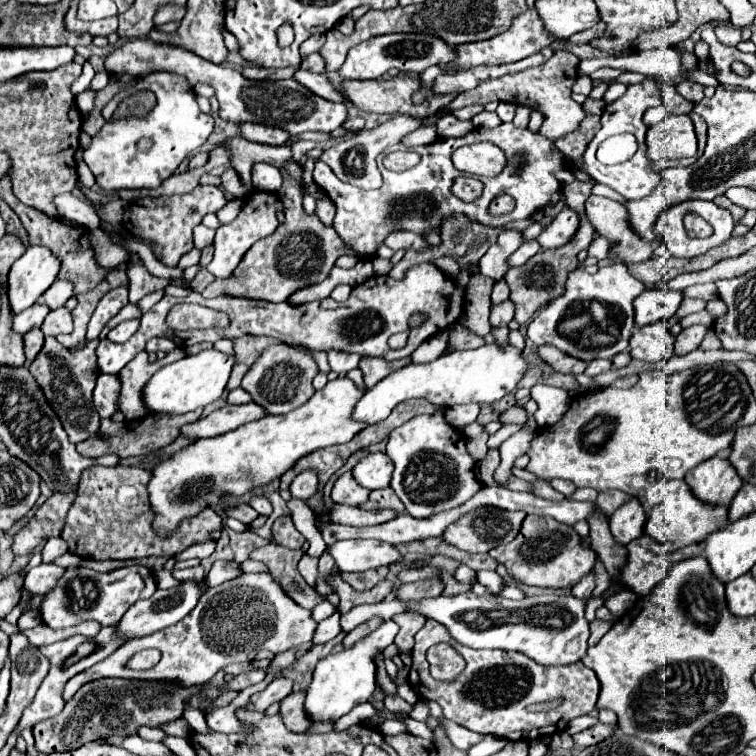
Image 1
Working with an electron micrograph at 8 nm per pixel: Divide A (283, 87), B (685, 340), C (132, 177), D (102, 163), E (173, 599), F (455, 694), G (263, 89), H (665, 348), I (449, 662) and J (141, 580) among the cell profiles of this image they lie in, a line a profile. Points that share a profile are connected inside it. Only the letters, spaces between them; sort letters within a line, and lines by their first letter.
A G
B
C D
E
F
H
I
J

